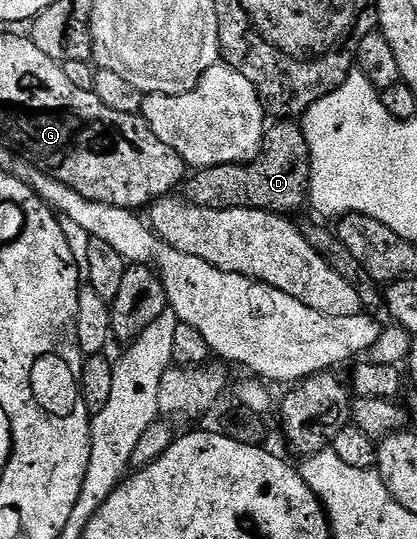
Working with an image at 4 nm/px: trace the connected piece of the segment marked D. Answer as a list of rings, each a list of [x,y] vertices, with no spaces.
[[[291,118],[280,119],[276,124],[279,124],[276,128],[268,127],[264,131],[263,149],[248,164],[226,164],[198,169],[194,173],[195,177],[186,181],[186,199],[197,208],[256,208],[280,214],[292,214],[291,212],[297,211],[302,204],[306,205],[309,200],[311,162],[302,127]]]

